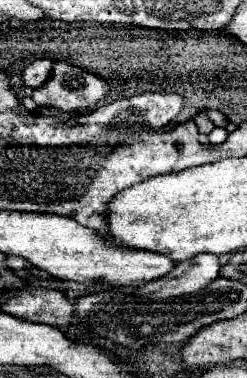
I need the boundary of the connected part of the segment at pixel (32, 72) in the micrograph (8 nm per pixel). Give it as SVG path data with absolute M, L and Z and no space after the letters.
M47 58L35 60L31 66L25 68L25 72L23 72L23 76L21 76L21 78L23 78L23 84L25 84L25 86L31 86L31 88L43 86L43 84L47 82L49 74L51 74L51 66L53 66L53 62L47 60Z

